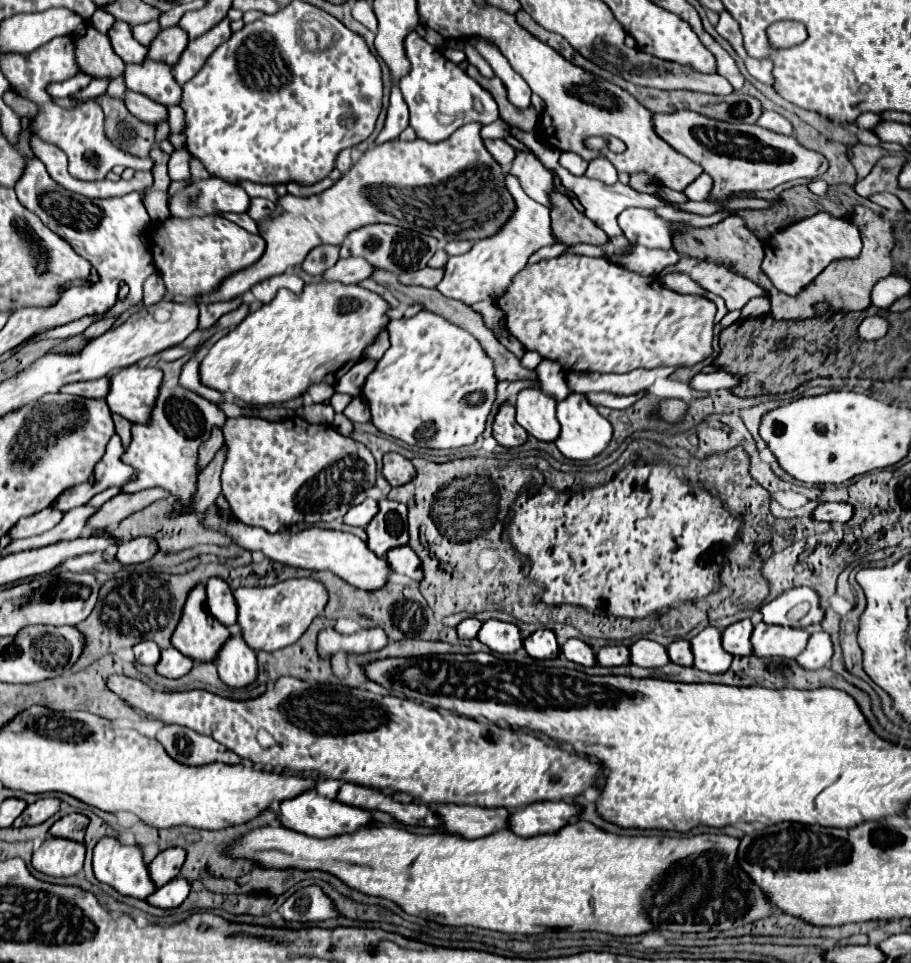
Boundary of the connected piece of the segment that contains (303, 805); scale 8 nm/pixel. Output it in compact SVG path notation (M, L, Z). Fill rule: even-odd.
M314 790L304 792L304 796L294 796L292 800L284 800L280 802L280 814L278 820L284 828L292 828L296 832L308 834L308 836L316 836L316 838L328 838L328 836L340 836L340 834L352 834L358 828L366 826L366 822L370 820L370 812L362 810L362 808L354 808L330 798L324 798L320 794L316 794Z

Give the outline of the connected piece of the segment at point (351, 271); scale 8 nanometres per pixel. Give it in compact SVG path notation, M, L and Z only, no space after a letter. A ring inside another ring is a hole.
M346 258L346 260L338 260L328 272L324 272L326 280L338 280L342 284L358 284L366 278L372 276L376 268L372 264L368 264L364 258Z

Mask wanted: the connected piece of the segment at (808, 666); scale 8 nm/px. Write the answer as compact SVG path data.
M816 632L810 636L804 652L796 658L800 668L804 670L814 670L814 668L824 668L832 658L832 642L826 632Z

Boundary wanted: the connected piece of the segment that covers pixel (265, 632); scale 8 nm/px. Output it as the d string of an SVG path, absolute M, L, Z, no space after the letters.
M296 578L268 588L238 588L234 590L234 600L238 606L238 624L248 646L254 650L274 652L294 644L308 630L312 620L322 614L328 602L328 592L324 584L312 578Z

